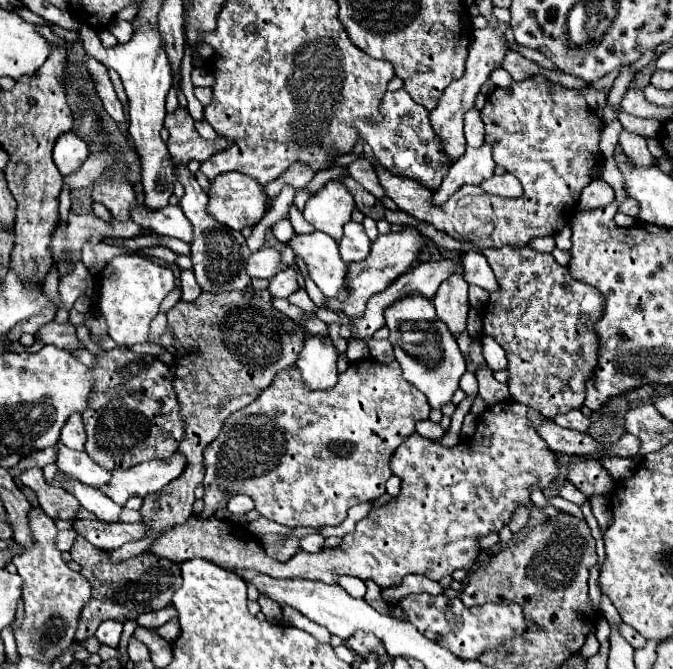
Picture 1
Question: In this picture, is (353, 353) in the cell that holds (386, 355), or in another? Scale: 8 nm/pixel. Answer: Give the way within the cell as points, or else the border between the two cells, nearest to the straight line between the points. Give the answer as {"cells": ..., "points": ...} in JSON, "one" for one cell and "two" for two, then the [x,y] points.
{"cells":"two","points":[[366,340],[368,346],[370,346],[372,357]]}

